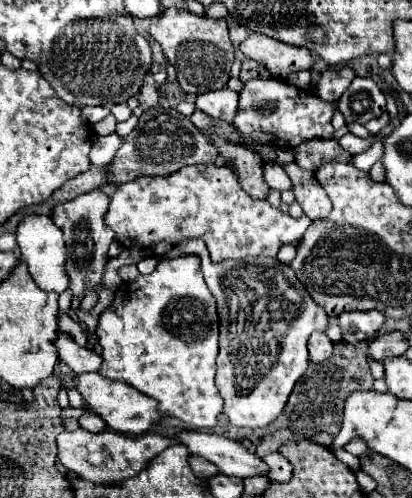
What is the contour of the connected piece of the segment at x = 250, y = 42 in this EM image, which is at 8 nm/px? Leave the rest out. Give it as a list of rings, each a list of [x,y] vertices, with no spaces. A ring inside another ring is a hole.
[[[250,34],[240,44],[240,50],[246,58],[260,62],[270,70],[274,78],[280,80],[284,80],[290,72],[310,70],[314,64],[314,58],[308,52],[308,48],[290,46],[264,34]]]

